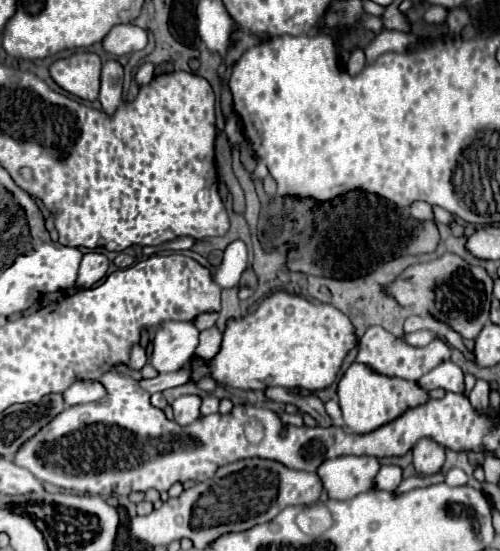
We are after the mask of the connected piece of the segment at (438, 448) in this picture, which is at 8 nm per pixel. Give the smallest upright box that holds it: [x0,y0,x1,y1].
[413,438,445,474]

